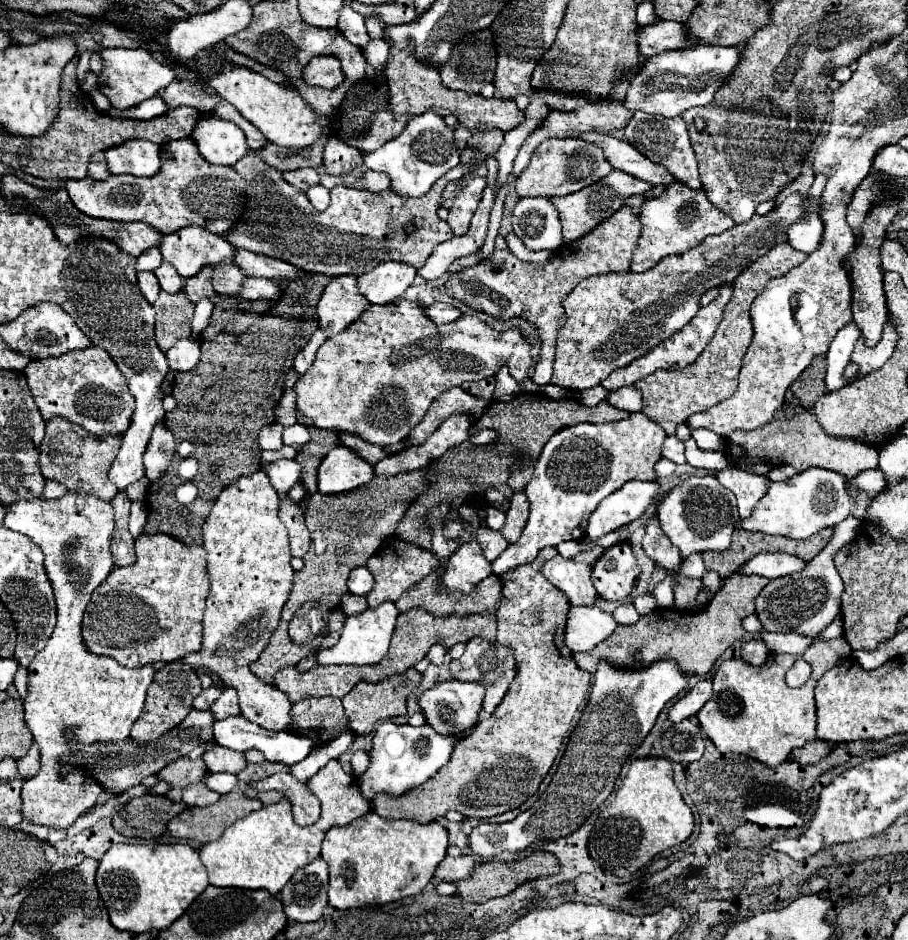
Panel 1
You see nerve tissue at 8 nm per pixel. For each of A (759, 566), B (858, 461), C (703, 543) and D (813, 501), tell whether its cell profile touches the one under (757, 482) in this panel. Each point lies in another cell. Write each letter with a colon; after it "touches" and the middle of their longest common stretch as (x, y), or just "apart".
A: apart
B: touches (750, 472)
C: touches (733, 492)
D: touches (757, 502)

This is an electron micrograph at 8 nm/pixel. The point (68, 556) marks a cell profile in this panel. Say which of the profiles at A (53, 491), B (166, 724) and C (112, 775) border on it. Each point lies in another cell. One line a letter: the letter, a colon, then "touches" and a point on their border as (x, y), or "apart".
A: touches (56, 498)
B: touches (143, 705)
C: touches (100, 743)

